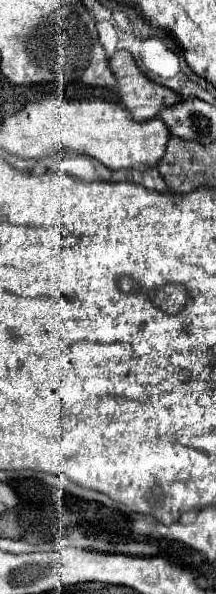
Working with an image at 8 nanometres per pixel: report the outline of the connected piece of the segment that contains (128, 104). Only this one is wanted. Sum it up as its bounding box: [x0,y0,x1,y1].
[109,51,181,121]

